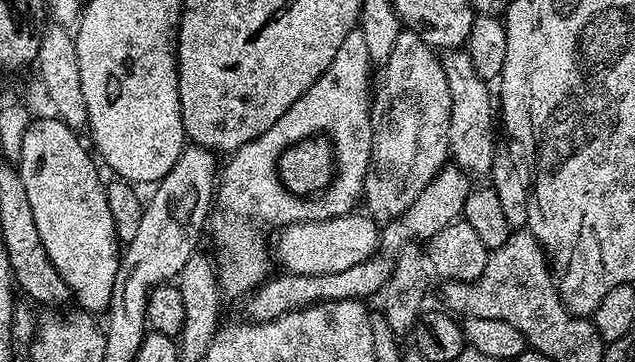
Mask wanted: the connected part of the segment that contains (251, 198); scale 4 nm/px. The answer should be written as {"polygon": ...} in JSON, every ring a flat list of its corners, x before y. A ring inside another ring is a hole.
{"polygon":[[357,30,350,32,345,42,341,42,341,50,337,50,337,58,333,58,325,74,321,74,321,78,317,78,317,82,313,82,313,86,309,86,309,90,305,90,305,94,301,94,301,98,297,98,297,102,293,102,293,106,289,106,289,110,285,110,285,114,281,114,281,118,277,118,277,122,273,122,269,130,265,130,265,134,253,138,253,142,247,142,245,146,230,153,228,160,231,161,224,168,222,165,221,175,217,180,217,199,214,201,213,211,209,217,209,228,210,231,215,231,215,244,223,255,223,261,218,261,217,264,217,275,220,289,224,293,247,294,268,279,272,271,270,270,272,261,269,259,268,245,267,248,263,245,263,236,259,233,263,220,272,220,273,223,279,224,278,226,306,220,333,220,338,216,352,215,358,209,355,208,358,204,360,207,364,199,363,183,367,177,367,168,371,164,371,143,373,142,373,126,371,125,373,72,371,76,371,68,373,68,373,62,369,58,369,50,365,47,365,34],[320,134,326,135,331,141,331,147,335,150,335,174,331,177,330,184,314,198,294,196,279,177,277,167,279,156,286,148]]}

